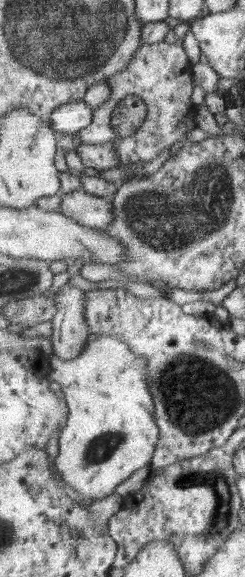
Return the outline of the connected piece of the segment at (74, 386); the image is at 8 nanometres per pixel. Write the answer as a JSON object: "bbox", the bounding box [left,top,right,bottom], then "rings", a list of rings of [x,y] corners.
{"bbox":[50,334,161,500],"rings":[[[104,334],[95,340],[90,338],[86,347],[82,350],[82,353],[74,359],[62,359],[56,353],[52,353],[50,358],[50,378],[53,379],[54,382],[58,382],[64,389],[64,394],[66,395],[65,399],[68,403],[68,411],[70,411],[68,424],[66,424],[66,428],[64,428],[59,435],[59,451],[54,465],[63,475],[63,478],[81,493],[82,497],[91,497],[94,500],[104,499],[104,497],[112,495],[114,489],[116,489],[118,485],[122,485],[126,479],[130,479],[138,469],[151,466],[154,452],[156,452],[159,439],[161,439],[160,427],[158,427],[158,423],[156,423],[156,405],[154,405],[154,397],[152,397],[152,391],[150,391],[150,385],[148,385],[149,377],[147,375],[149,375],[149,359],[146,356],[134,353],[129,343],[126,343],[118,336],[107,336]]]}

